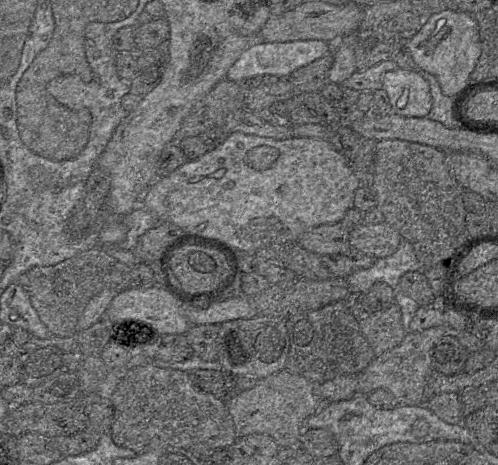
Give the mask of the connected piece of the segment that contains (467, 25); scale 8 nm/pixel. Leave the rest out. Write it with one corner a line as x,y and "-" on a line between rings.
437,9
424,18
420,30
406,44
418,69
432,74
442,92
454,97
471,81
471,74
481,55
479,29
474,14

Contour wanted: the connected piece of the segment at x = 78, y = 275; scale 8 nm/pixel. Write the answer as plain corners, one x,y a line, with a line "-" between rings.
101,247
81,252
53,266
29,269
29,299
51,336
75,337
77,321
88,302
106,289
130,289
130,266
109,256

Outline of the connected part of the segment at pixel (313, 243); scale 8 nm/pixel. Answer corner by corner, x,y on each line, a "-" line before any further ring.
342,222
321,225
305,232
297,243
320,256
346,254
351,249
349,242
351,229

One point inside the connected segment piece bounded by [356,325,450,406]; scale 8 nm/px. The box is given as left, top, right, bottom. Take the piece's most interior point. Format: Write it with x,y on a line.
404,370

